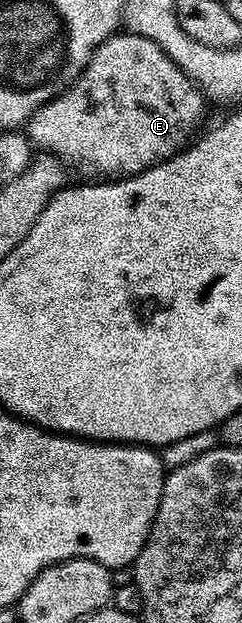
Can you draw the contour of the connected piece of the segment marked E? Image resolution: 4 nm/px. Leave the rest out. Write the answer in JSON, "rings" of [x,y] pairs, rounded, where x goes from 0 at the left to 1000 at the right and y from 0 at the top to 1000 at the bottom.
{"rings":[[[483,51],[380,85],[347,114],[236,157],[211,157],[202,164],[174,167],[174,173],[157,173],[157,180],[140,180],[140,186],[107,197],[107,217],[153,242],[219,247],[285,268],[318,266],[322,271],[351,273],[364,279],[397,279],[380,283],[409,283],[430,289],[541,286],[545,281],[579,279],[603,270],[645,266],[690,254],[715,254],[723,247],[764,239],[798,226],[814,213],[806,209],[822,205],[826,194],[843,189],[843,169],[851,169],[843,146],[793,133],[785,122],[769,122],[769,116],[752,116],[752,109],[736,109],[736,103],[719,103],[719,96],[702,96],[702,90],[686,90],[686,83],[653,77],[653,71],[636,71],[636,64],[603,64],[566,55]]]}

